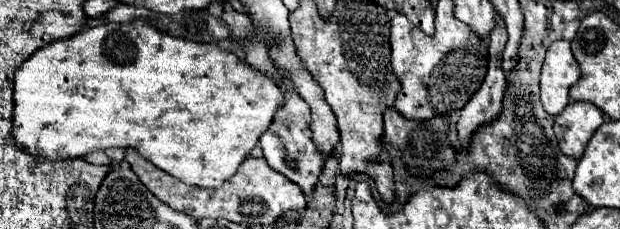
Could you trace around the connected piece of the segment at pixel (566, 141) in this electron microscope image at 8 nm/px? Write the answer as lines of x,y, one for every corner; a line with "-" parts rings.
570,101
564,111
560,115
554,117
554,133
556,133
556,139
560,143
560,149
562,153
574,157
574,159
580,159
584,149
586,149
586,143
588,139
592,137
592,133
604,123
604,113
594,105
594,103
588,103
588,101

